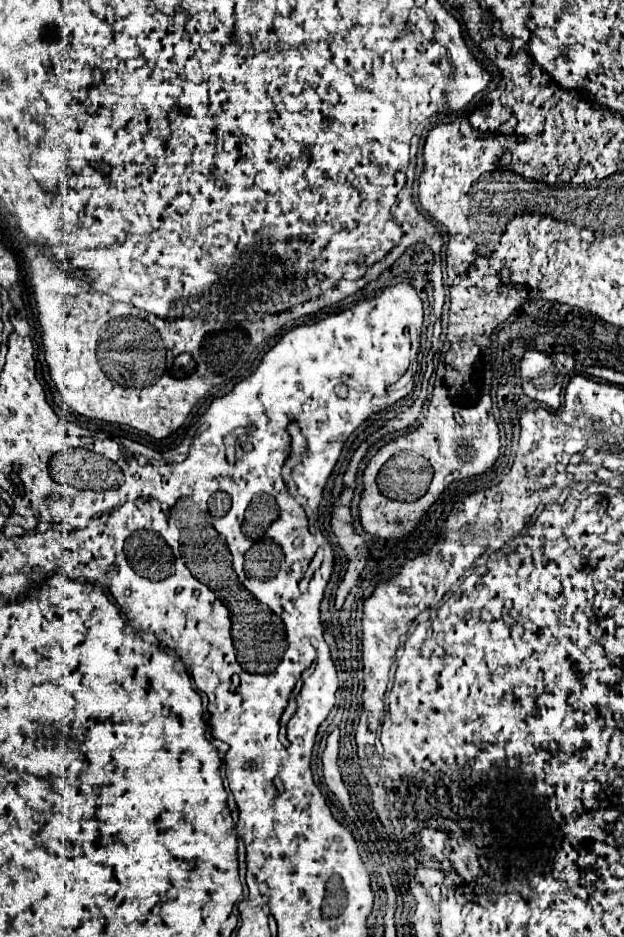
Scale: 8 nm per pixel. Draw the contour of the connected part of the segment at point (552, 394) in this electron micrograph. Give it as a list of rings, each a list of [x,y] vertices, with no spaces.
[[[525,351],[521,359],[521,381],[523,391],[533,401],[549,409],[559,409],[563,379],[575,369],[575,359],[563,353],[539,353]]]

